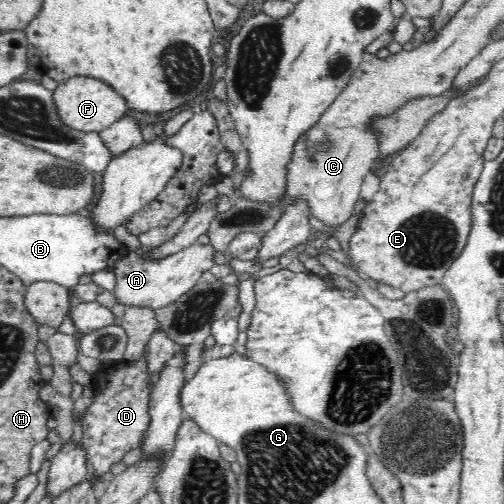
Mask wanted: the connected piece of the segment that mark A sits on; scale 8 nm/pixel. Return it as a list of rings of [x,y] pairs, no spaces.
[[[196,242],[189,247],[177,250],[159,259],[148,259],[127,252],[111,270],[115,276],[115,283],[110,291],[114,300],[126,308],[151,308],[156,310],[174,302],[180,295],[191,290],[194,283],[206,270],[215,264],[216,250],[209,244]]]

